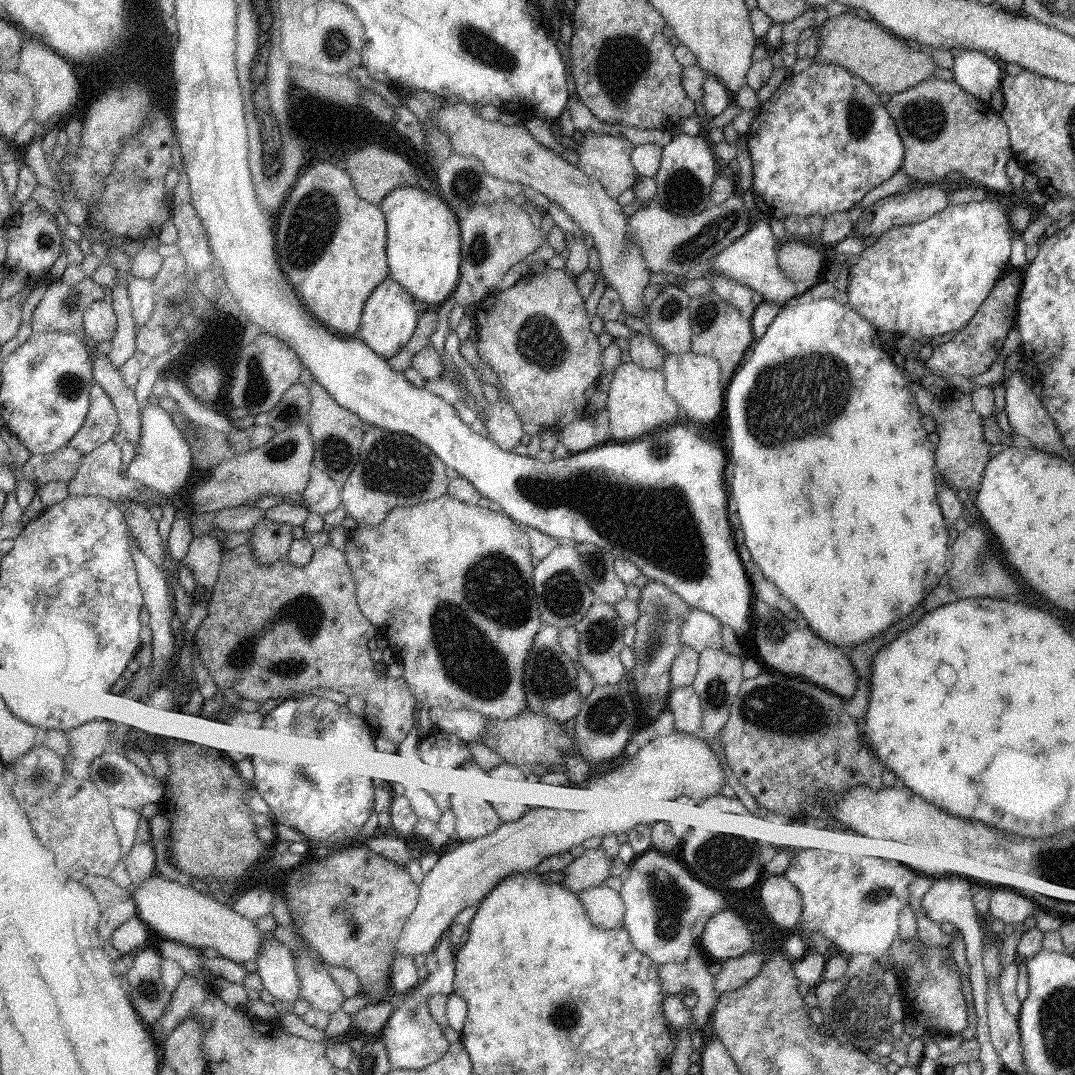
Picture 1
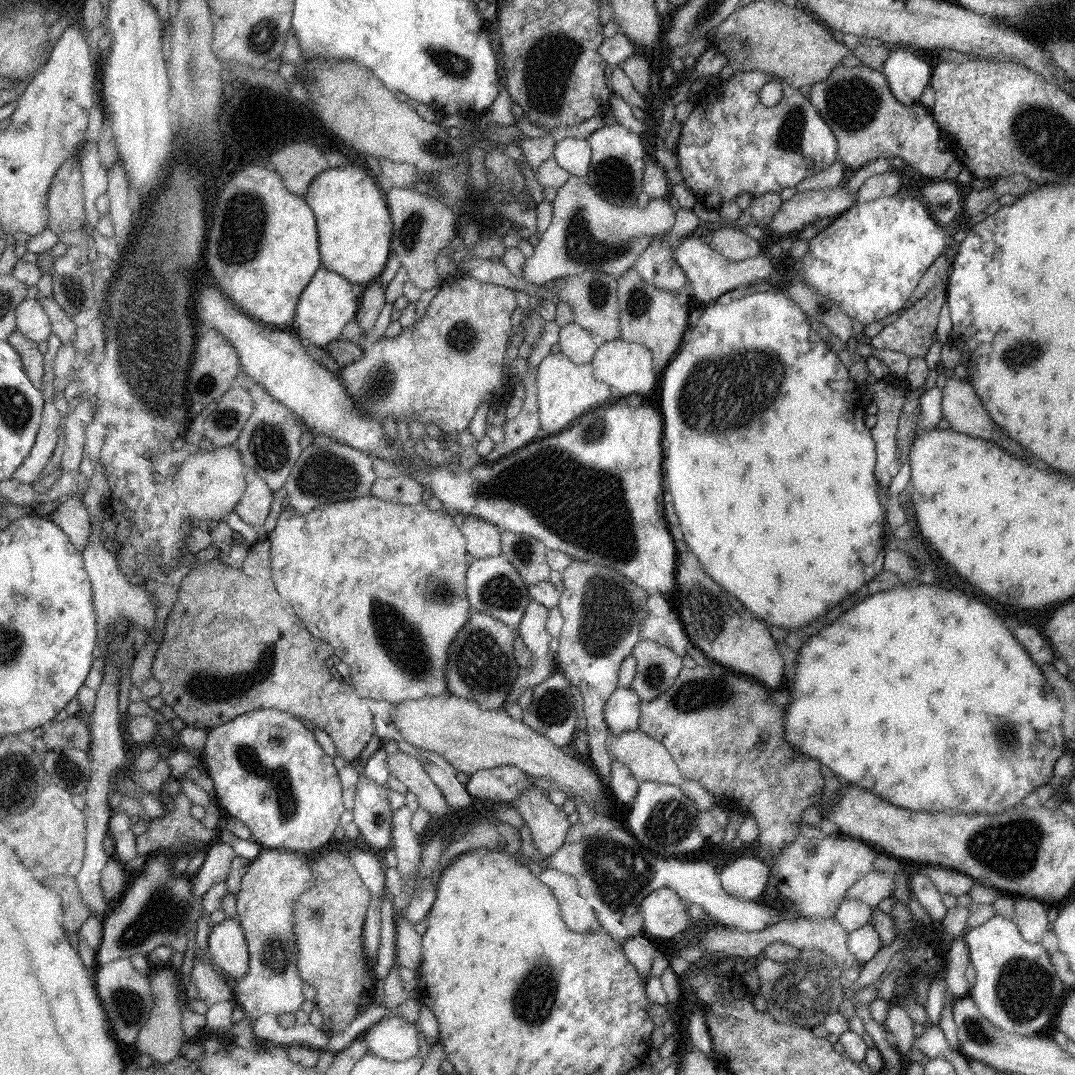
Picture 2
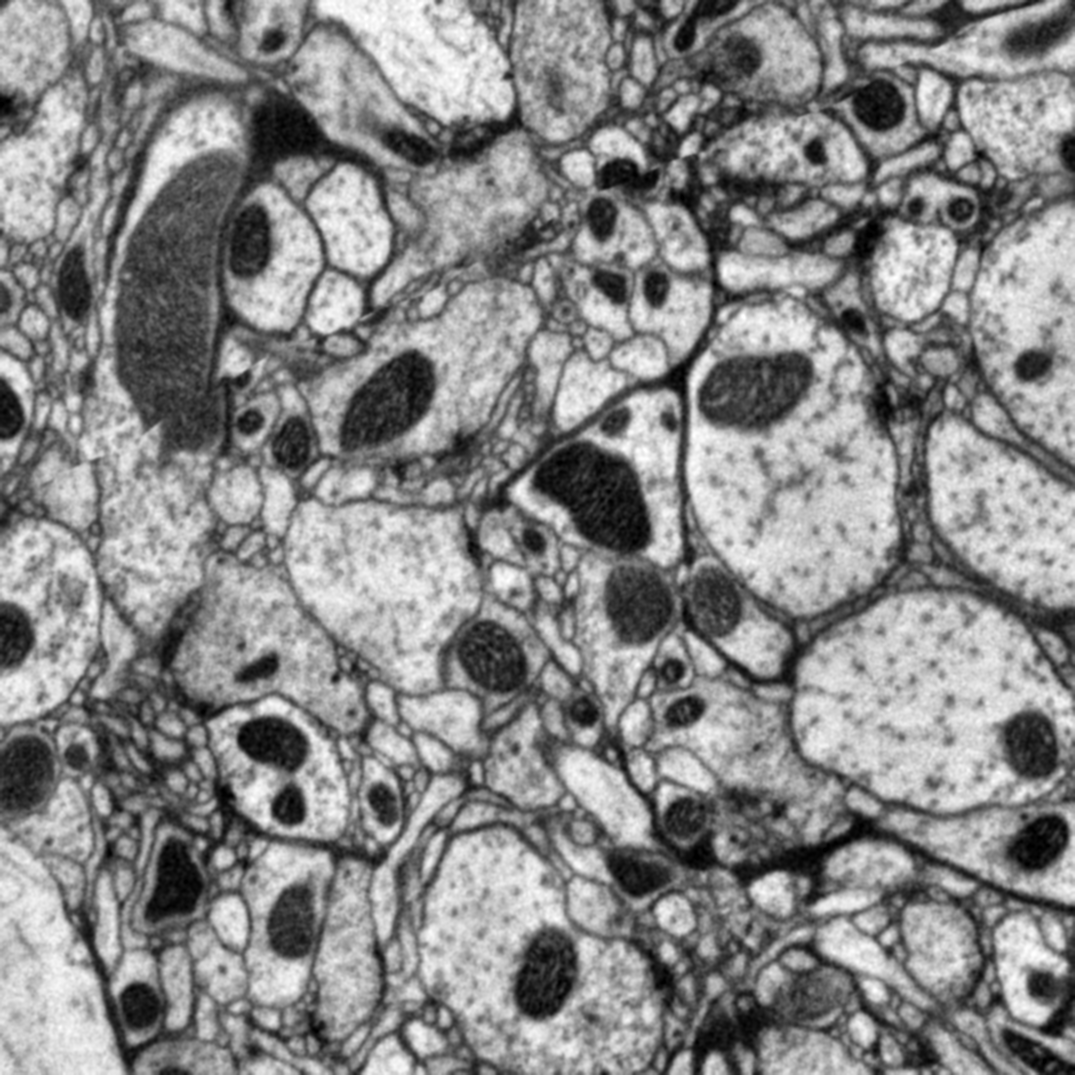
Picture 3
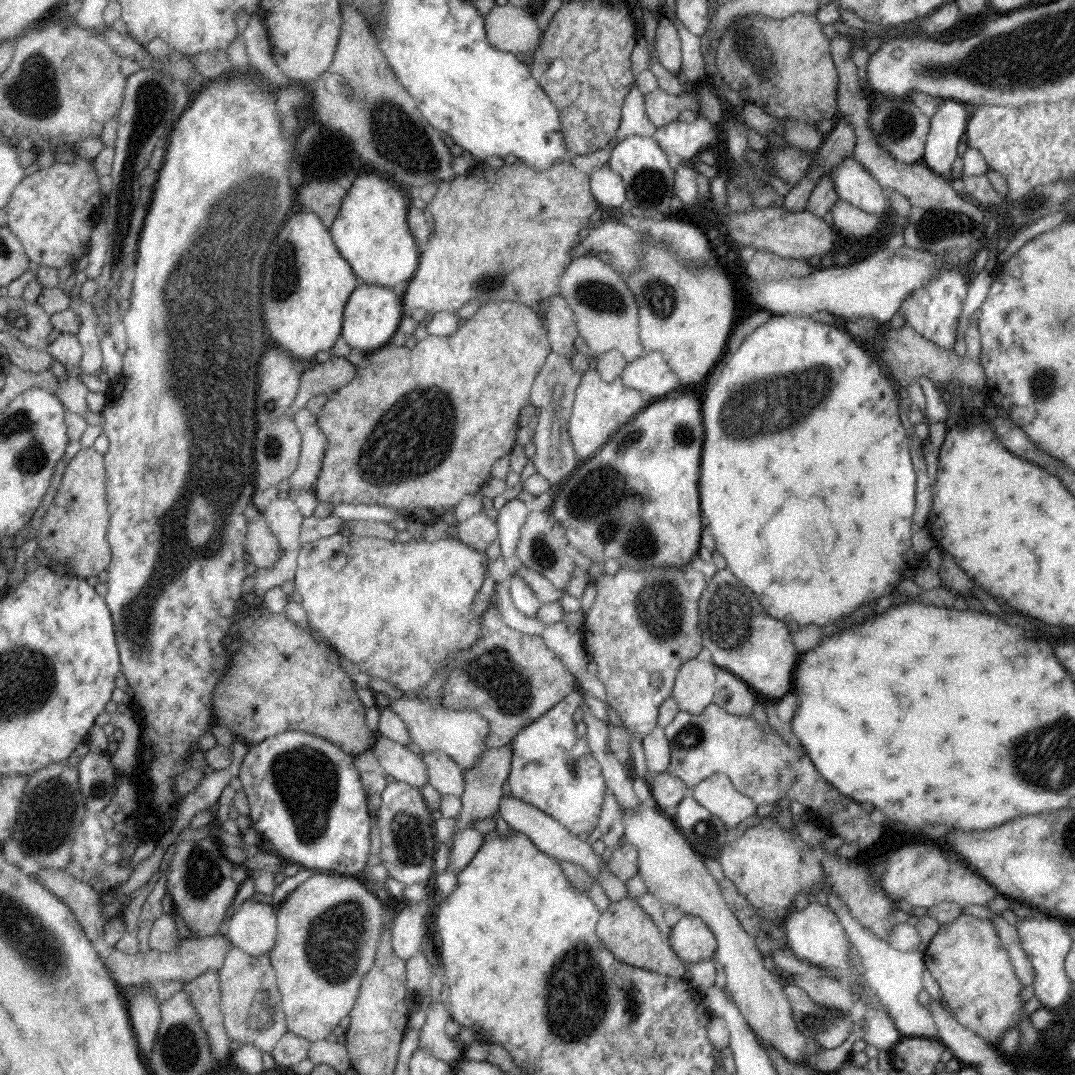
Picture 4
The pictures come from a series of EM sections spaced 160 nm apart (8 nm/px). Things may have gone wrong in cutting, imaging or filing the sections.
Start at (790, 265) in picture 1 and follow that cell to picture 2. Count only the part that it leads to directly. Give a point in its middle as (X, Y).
(733, 245)

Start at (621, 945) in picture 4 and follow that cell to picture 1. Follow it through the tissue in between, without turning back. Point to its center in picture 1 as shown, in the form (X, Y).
(604, 906)

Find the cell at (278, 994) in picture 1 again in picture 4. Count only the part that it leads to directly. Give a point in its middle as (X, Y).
(254, 927)

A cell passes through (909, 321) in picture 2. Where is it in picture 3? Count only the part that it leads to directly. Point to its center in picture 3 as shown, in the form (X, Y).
(899, 345)

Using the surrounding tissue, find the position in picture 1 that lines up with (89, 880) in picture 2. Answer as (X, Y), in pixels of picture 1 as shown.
(132, 877)

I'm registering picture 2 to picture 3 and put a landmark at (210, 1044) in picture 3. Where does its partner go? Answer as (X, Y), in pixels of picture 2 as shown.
(208, 1054)

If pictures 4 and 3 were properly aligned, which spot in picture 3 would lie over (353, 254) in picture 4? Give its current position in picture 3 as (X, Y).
(330, 229)

